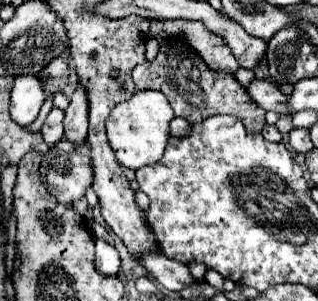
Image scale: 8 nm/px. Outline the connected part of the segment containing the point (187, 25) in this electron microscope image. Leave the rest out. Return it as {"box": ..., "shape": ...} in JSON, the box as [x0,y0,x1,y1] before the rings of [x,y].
{"box":[151,19,239,75],"shape":[[[151,19],[151,33],[157,33],[161,39],[175,37],[175,35],[183,37],[215,71],[225,71],[233,75],[239,67],[227,43],[221,37],[213,37],[213,33],[209,33],[199,21],[191,23],[191,21],[153,21]]]}

